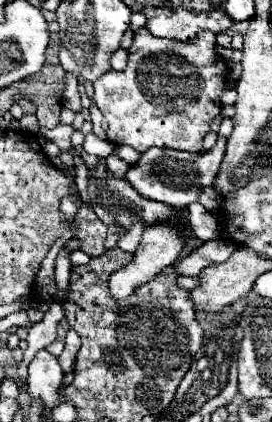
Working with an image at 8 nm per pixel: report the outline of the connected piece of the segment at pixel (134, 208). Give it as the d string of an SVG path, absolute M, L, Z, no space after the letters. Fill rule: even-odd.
M99 159L99 163L97 163L93 169L89 169L89 187L87 187L87 193L89 193L89 201L91 201L97 217L99 217L105 225L117 223L117 225L123 227L123 229L131 229L137 221L143 221L145 227L155 225L155 223L171 223L171 221L173 221L173 223L177 225L177 229L181 231L185 245L199 241L199 239L193 235L193 227L191 227L191 223L189 223L189 211L187 211L187 209L171 207L171 205L165 205L165 203L161 203L161 201L149 201L147 197L141 197L141 195L125 181L125 177L117 177L113 171L109 171L105 159Z

